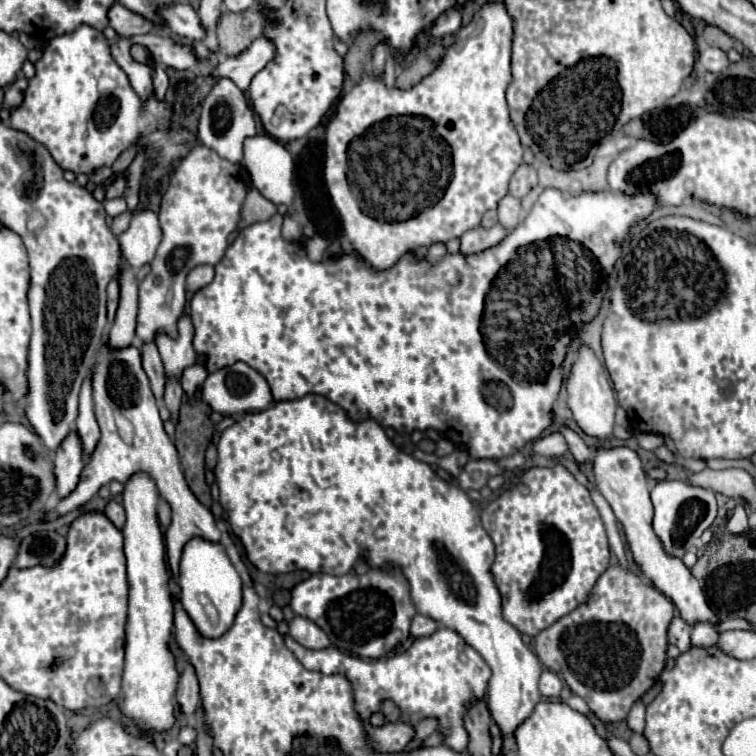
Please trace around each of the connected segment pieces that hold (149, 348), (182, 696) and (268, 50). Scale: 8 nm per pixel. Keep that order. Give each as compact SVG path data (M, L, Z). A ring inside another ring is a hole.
M146 343L140 347L142 349L142 365L144 365L144 371L152 383L152 391L154 391L154 397L158 401L164 399L164 385L166 385L166 373L164 373L164 367L162 367L162 361L160 361L160 355L158 355L158 349L154 343Z
M190 663L186 665L182 679L180 679L178 703L182 705L182 711L186 715L192 715L194 707L198 707L198 703L200 703L200 685L198 685L198 677L194 673L194 667Z
M260 35L242 55L222 59L222 63L216 67L218 75L226 75L232 79L242 91L248 89L252 77L262 71L276 55L276 43L268 35Z

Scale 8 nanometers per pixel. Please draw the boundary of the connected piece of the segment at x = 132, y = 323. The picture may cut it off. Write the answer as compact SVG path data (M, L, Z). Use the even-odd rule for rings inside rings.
M130 269L130 275L126 275L126 279L122 279L122 299L120 299L120 307L116 313L116 321L108 333L110 339L110 347L128 347L136 341L136 313L138 313L138 287L136 287L136 279L134 273Z

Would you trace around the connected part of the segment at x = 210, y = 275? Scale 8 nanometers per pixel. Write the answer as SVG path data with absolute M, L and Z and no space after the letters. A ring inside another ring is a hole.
M198 265L198 267L194 267L194 269L190 271L186 289L188 289L190 293L196 293L198 289L206 287L212 279L214 279L214 267L212 267L212 265Z

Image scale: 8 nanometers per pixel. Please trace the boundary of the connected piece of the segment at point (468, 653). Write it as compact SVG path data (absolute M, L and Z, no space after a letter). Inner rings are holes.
M440 627L434 635L416 639L408 651L394 657L380 657L376 661L352 657L340 653L334 647L310 651L298 647L298 643L294 643L290 637L286 637L286 647L310 671L320 671L324 675L344 675L352 683L354 707L360 719L370 719L372 713L380 711L382 701L390 699L400 709L400 721L416 725L422 719L432 717L438 721L438 731L444 737L444 745L458 753L466 751L468 733L464 729L464 715L472 703L484 697L490 681L490 667L480 653L476 653L454 629Z

